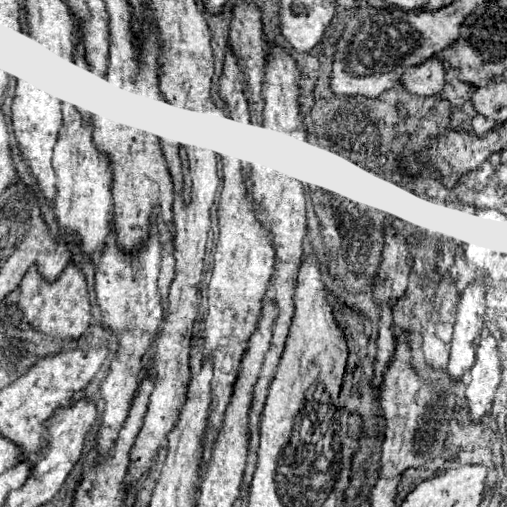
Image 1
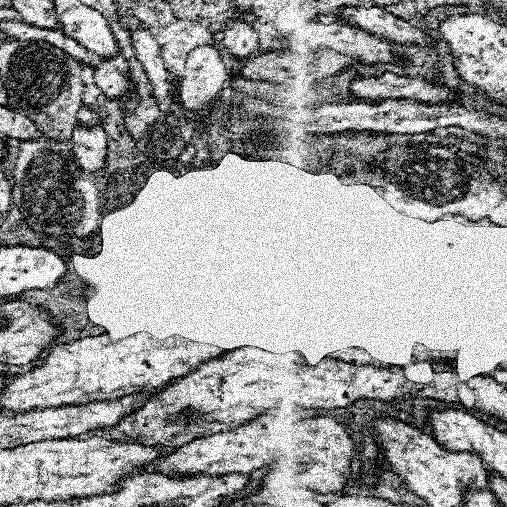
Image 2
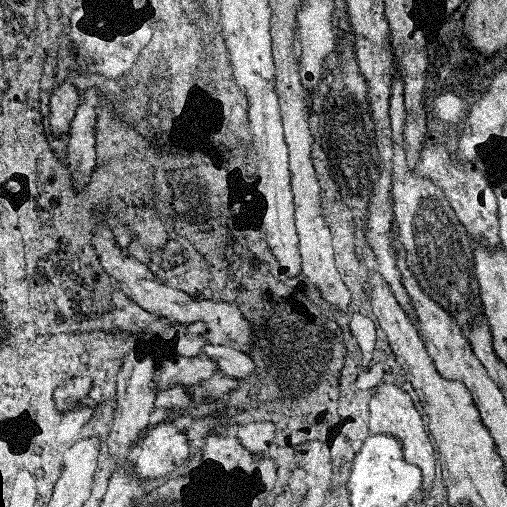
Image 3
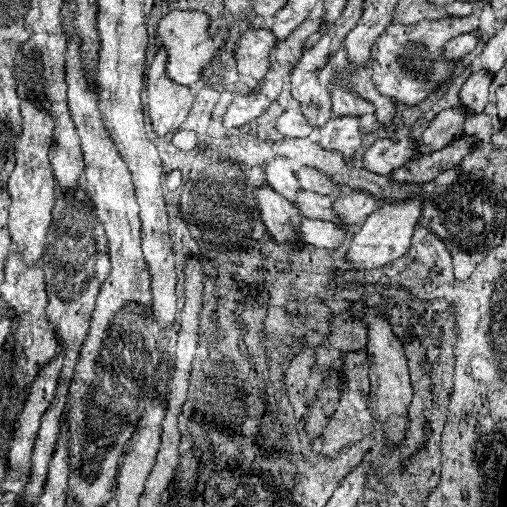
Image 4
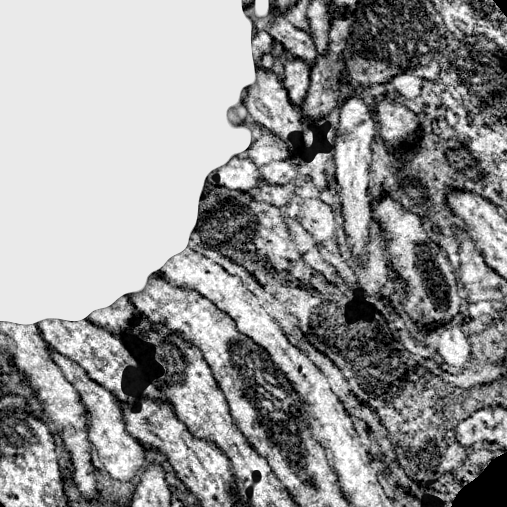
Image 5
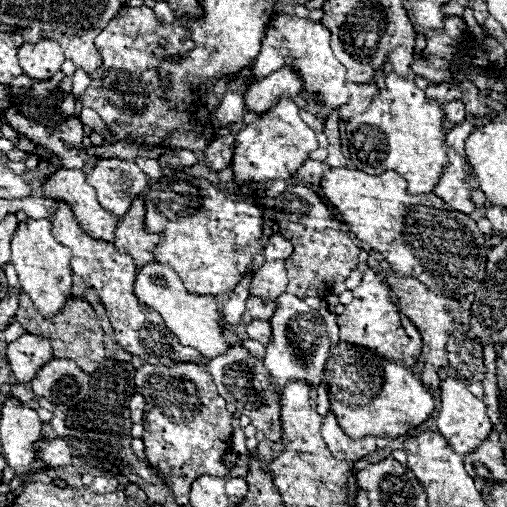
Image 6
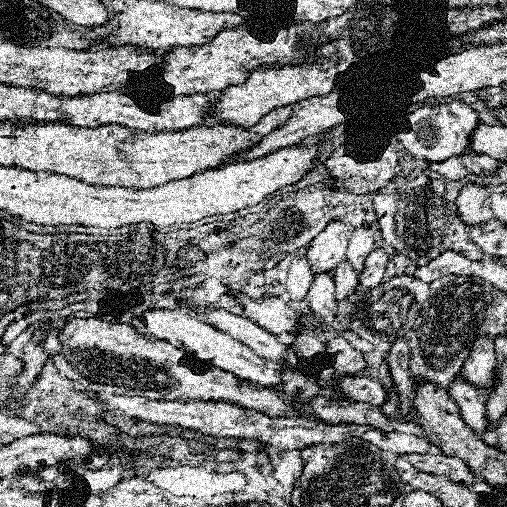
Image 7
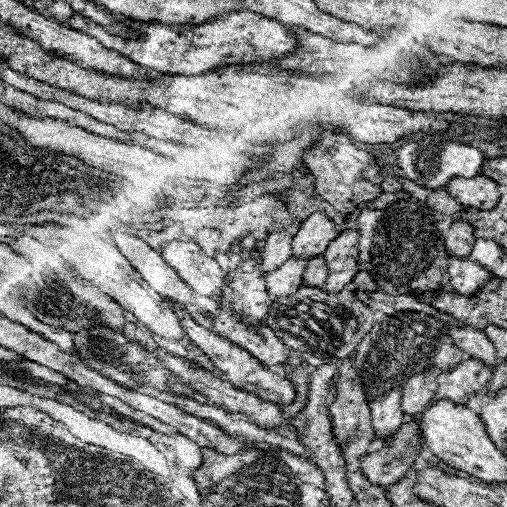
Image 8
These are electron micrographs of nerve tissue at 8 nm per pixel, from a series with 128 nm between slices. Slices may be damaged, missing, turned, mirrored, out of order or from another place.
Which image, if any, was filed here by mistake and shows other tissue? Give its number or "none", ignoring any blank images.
6

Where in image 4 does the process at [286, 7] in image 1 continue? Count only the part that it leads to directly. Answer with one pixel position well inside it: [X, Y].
[186, 34]

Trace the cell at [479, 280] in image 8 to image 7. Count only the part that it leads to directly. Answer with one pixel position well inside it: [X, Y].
[492, 238]

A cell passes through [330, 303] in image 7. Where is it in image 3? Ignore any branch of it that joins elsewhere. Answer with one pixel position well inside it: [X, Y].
[187, 370]

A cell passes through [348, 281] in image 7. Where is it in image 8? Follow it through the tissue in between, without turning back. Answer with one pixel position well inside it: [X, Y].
[314, 275]

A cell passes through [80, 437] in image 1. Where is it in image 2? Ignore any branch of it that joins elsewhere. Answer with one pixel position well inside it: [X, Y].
[455, 429]

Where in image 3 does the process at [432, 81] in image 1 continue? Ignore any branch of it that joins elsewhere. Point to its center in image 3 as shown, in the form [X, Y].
[255, 436]

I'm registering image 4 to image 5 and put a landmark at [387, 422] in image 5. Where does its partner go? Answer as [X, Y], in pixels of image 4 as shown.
[183, 478]

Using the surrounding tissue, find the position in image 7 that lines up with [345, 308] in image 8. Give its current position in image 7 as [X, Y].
[386, 286]

